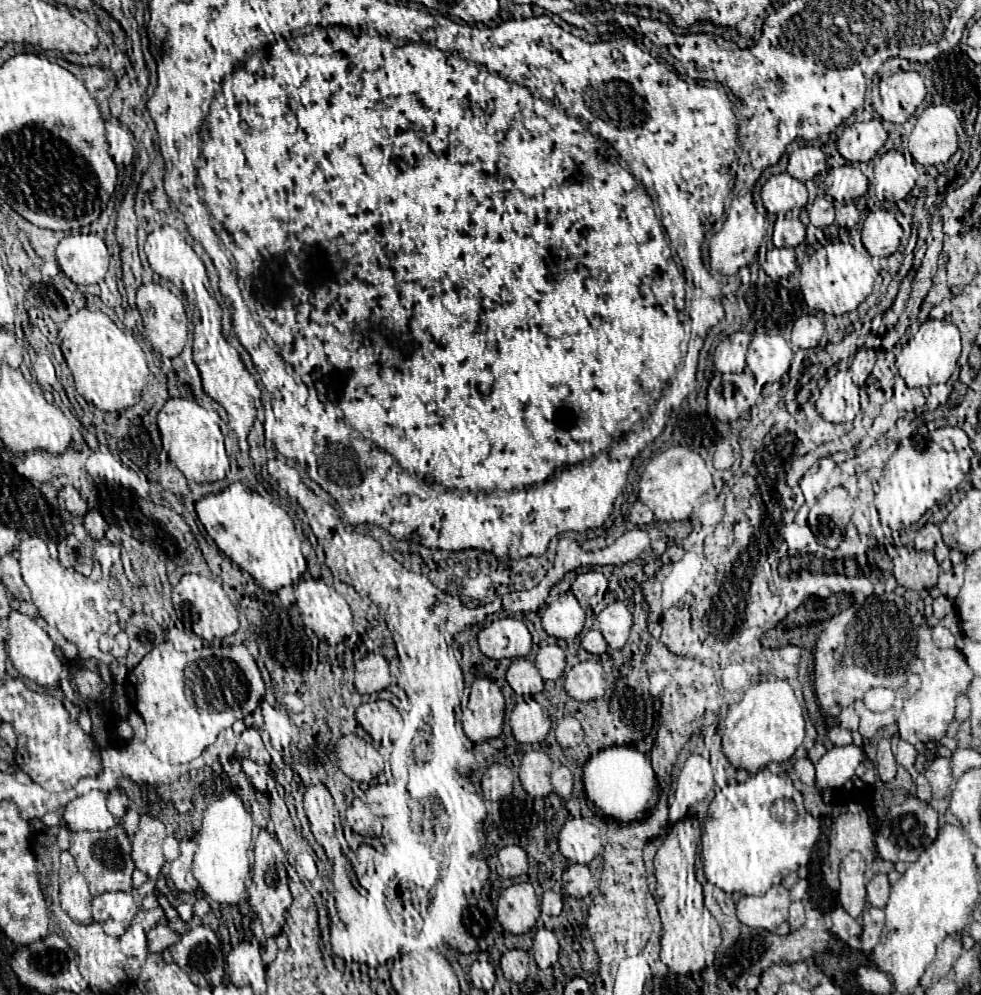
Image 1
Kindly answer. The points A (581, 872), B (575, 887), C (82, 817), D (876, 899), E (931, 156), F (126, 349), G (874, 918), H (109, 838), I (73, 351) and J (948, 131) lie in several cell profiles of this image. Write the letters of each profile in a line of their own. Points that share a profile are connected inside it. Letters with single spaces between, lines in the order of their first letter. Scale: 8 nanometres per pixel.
A B
C
D
E J
F I
G
H

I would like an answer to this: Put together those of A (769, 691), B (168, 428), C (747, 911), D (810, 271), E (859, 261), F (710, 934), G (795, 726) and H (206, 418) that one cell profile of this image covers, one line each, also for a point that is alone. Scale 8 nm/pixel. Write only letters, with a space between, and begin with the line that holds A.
A G
B H
C
D E
F

